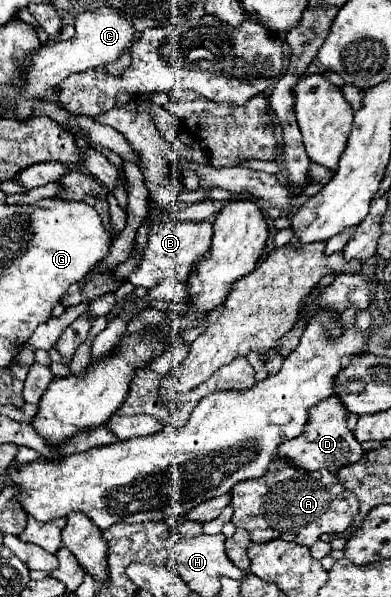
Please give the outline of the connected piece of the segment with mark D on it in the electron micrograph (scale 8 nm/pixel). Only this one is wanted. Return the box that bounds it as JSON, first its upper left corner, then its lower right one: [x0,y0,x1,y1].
[279,396,363,472]

